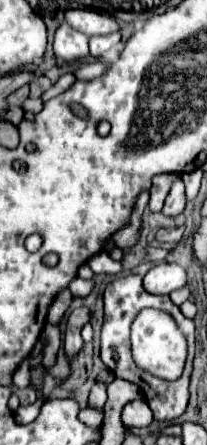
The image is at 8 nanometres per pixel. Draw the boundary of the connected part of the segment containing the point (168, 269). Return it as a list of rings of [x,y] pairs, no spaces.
[[[160,263],[144,275],[144,289],[152,295],[170,295],[186,285],[186,271],[176,263]]]

